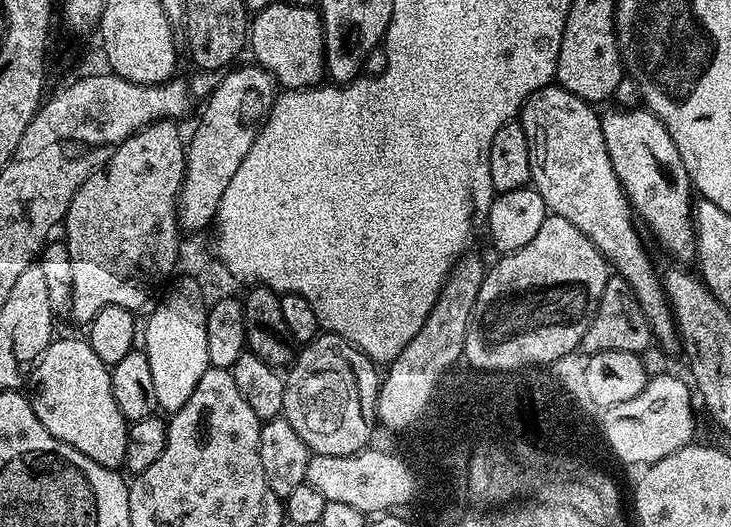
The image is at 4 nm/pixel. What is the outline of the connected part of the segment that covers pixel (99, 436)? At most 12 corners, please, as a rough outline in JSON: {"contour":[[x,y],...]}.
{"contour":[[53,339],[28,401],[54,438],[124,468],[130,422],[87,339]]}

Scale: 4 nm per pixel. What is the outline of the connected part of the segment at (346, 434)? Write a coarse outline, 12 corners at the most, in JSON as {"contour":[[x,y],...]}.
{"contour":[[317,334],[284,376],[282,413],[313,454],[377,427],[377,365]]}

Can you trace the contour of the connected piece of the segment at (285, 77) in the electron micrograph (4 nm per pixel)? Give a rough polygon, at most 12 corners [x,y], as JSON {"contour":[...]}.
{"contour":[[273,2],[250,52],[284,90],[325,79],[316,8]]}

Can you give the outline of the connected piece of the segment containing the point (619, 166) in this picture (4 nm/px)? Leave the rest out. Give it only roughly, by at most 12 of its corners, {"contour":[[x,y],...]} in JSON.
{"contour":[[643,106],[600,117],[633,213],[695,261],[694,189],[666,126]]}

